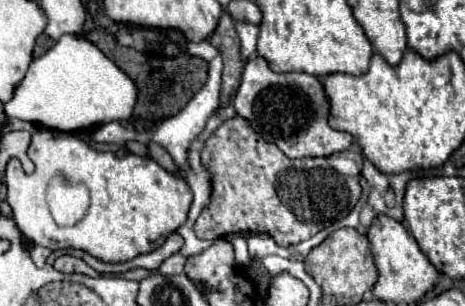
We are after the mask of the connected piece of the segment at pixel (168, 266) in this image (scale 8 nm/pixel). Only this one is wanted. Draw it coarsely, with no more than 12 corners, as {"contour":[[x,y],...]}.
{"contour":[[172,254],[154,272],[184,274],[186,256]]}

